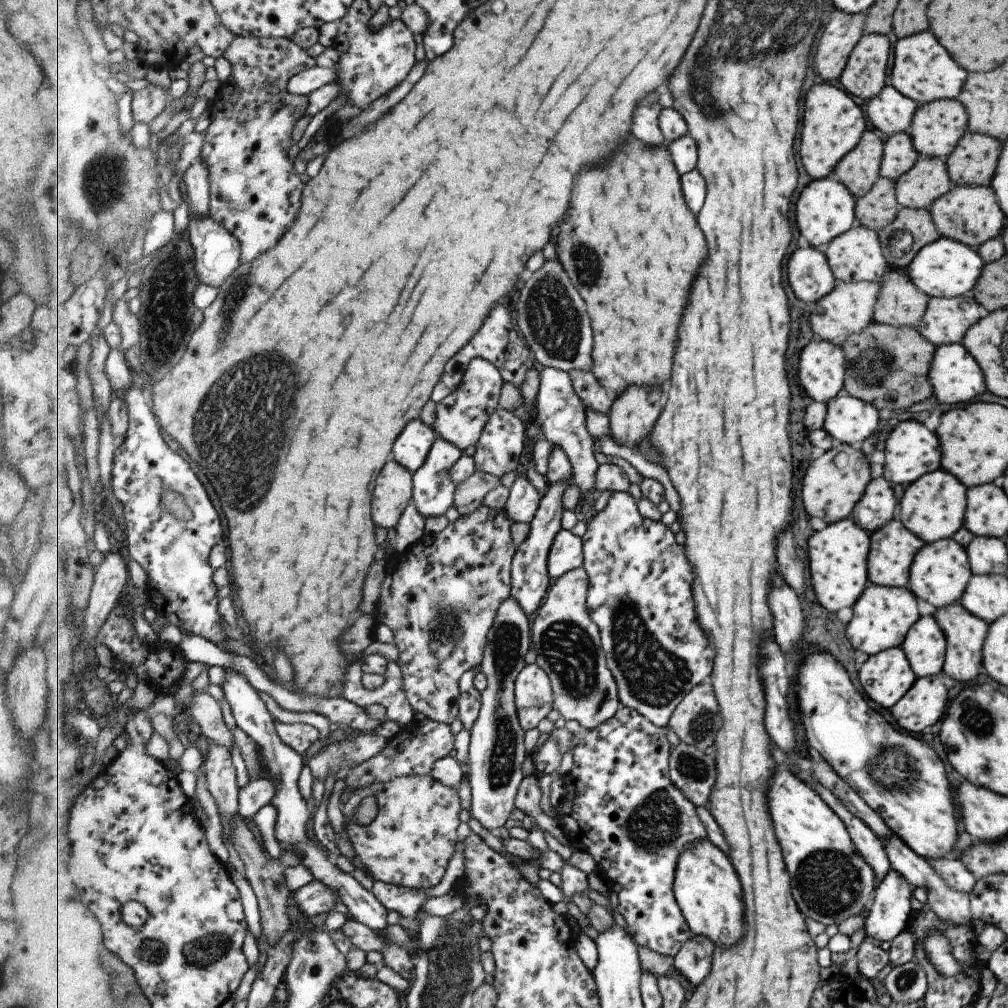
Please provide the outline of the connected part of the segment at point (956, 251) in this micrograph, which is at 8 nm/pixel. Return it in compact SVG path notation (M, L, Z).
M940 236L933 242L922 246L904 271L915 288L924 292L928 297L959 298L963 294L969 294L984 263L975 249Z

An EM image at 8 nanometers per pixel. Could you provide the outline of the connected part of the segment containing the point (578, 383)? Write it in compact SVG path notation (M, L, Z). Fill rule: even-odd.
M574 370L570 372L575 390L583 400L587 409L602 413L607 412L614 402L611 402L607 389L599 382L593 371Z

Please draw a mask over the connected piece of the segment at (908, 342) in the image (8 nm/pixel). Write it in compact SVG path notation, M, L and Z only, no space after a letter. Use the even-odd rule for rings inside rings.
M871 320L860 333L850 334L840 344L847 362L847 373L839 393L847 393L871 403L875 408L905 410L932 394L928 370L936 347L916 329L891 326Z

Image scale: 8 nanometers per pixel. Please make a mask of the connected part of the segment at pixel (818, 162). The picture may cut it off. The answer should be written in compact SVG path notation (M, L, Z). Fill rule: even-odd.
M826 82L815 84L808 90L804 106L807 106L807 110L805 110L805 118L803 118L803 132L800 134L800 148L803 152L801 160L807 168L807 172L817 180L831 175L837 161L859 142L859 137L867 126L865 126L865 118L863 118L861 110L853 104L853 100L843 90Z

